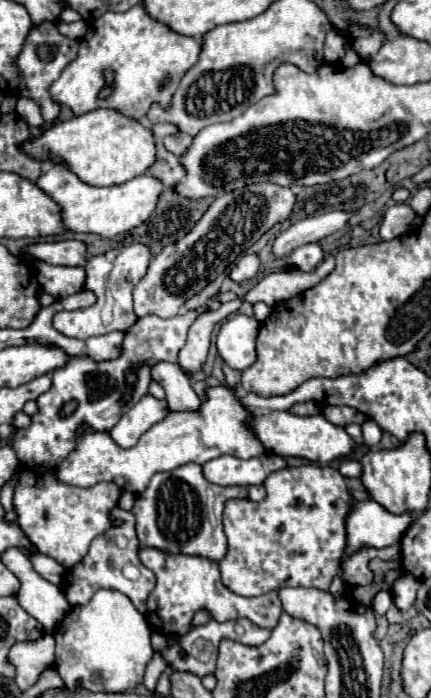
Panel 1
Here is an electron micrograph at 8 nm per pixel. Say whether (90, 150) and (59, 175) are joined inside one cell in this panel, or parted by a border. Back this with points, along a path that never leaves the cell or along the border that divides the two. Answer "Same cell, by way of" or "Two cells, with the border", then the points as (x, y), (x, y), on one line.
Two cells, with the border (52, 162), (62, 162), (70, 171), (73, 171), (73, 174), (76, 174), (81, 179), (81, 182), (85, 182), (89, 186), (116, 186), (139, 176)

